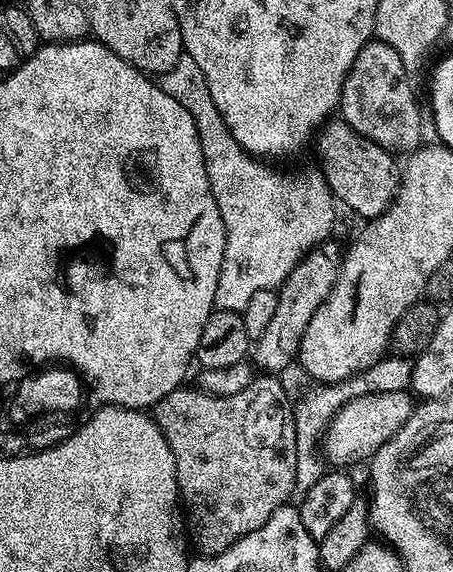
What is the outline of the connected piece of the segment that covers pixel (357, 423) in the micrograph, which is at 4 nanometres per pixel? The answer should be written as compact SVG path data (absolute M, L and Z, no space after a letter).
M407 390L372 393L357 397L345 403L333 417L322 436L321 451L325 461L335 467L342 464L354 464L371 459L380 450L382 444L389 441L401 430L415 410L416 402Z

